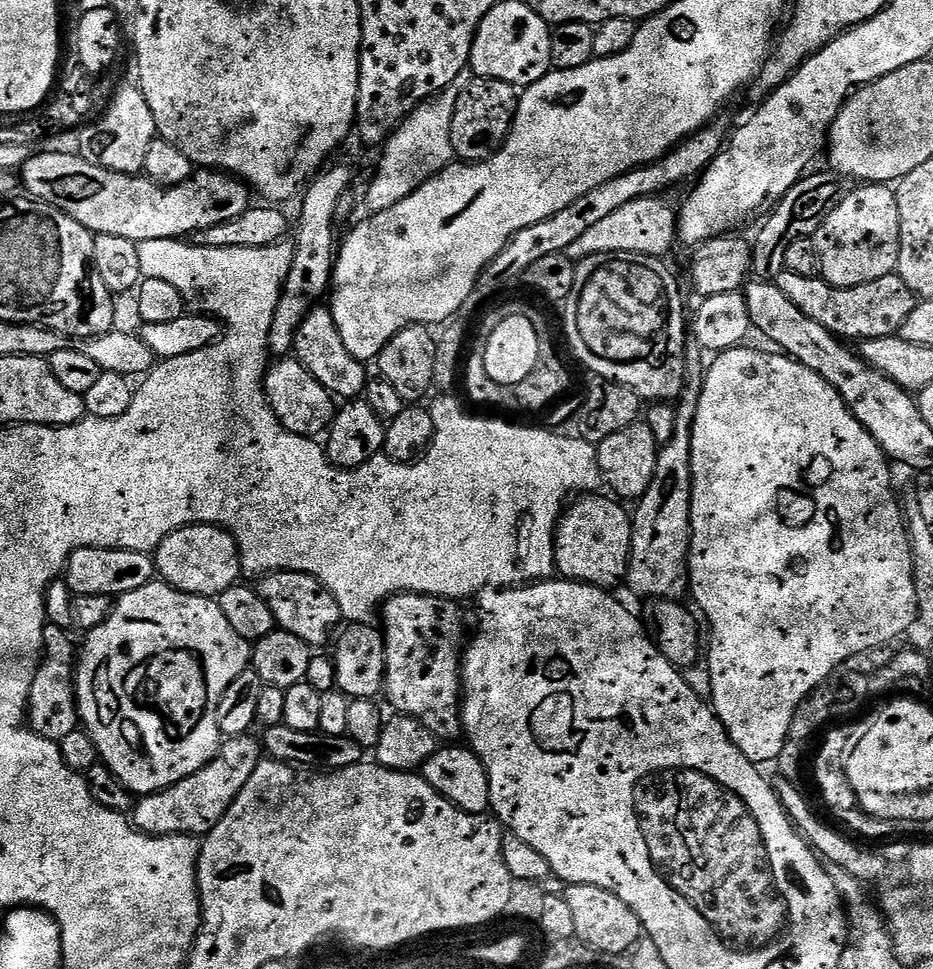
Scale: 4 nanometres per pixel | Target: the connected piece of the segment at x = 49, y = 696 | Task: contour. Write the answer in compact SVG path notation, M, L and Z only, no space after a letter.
M48 624L44 630L44 651L36 677L30 686L26 723L42 738L59 742L81 727L80 711L76 705L76 661L78 648L65 629Z

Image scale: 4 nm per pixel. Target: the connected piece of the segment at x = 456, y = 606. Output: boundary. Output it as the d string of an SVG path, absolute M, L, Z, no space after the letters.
M402 592L400 593L400 595L392 596L388 600L384 601L382 605L382 620L384 616L384 628L382 627L382 635L384 638L384 691L383 691L383 695L385 697L388 696L389 702L392 703L394 707L396 707L393 709L395 709L397 713L400 713L406 716L413 716L414 718L418 718L422 723L424 723L424 725L427 726L429 730L431 730L431 732L434 733L434 735L436 735L437 738L439 738L441 741L444 741L444 742L455 741L452 739L454 739L456 735L459 737L462 732L462 712L461 712L462 681L460 678L460 665L462 663L462 649L465 647L465 644L466 644L466 636L464 640L464 616L462 613L460 613L460 608L461 608L461 605L459 603L456 603L450 600L444 600L443 598L441 598L441 596L423 596L422 594L418 594L417 592Z

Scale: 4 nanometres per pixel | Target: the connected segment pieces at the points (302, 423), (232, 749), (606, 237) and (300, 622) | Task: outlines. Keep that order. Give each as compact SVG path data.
M295 358L277 359L269 367L264 378L264 395L268 397L268 405L274 410L278 422L282 422L282 426L286 426L290 434L299 436L323 437L331 428L332 419L338 411L338 404L332 393Z
M255 735L233 736L220 745L220 752L198 774L190 774L182 782L170 786L161 792L137 799L136 807L130 813L130 819L140 832L148 836L195 836L203 838L230 810L234 798L250 782L250 774L260 765L262 744Z
M647 196L634 202L626 202L622 210L614 210L603 222L590 226L582 238L578 238L569 246L567 255L574 262L579 262L594 254L610 254L611 252L633 252L647 256L667 257L672 243L678 240L678 212L675 207L664 201L664 198Z
M269 572L259 577L255 589L262 602L270 606L270 614L274 614L277 629L294 634L294 638L302 638L302 642L309 646L326 643L328 635L330 640L337 631L336 623L341 623L342 617L334 594L330 594L330 590L326 590L318 578L305 572Z

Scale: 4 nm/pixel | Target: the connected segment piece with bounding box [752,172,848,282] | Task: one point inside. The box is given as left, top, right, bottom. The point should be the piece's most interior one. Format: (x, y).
(800, 212)

